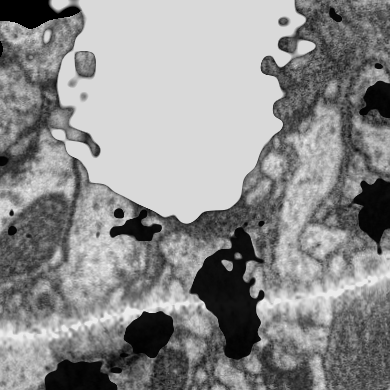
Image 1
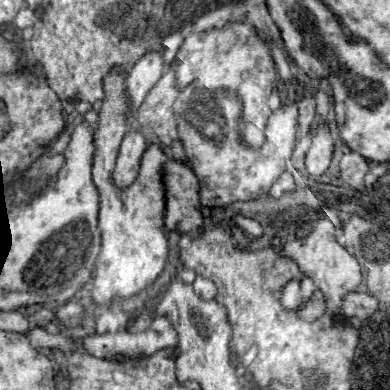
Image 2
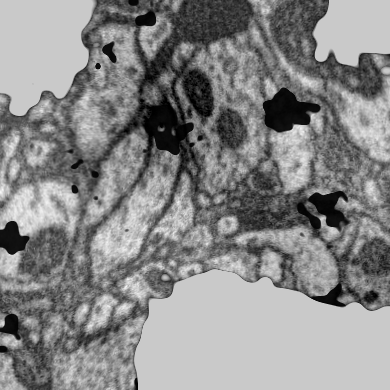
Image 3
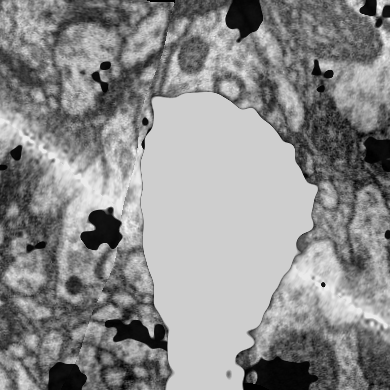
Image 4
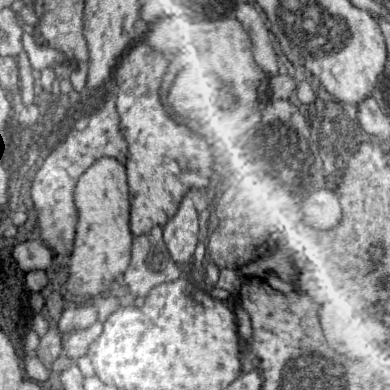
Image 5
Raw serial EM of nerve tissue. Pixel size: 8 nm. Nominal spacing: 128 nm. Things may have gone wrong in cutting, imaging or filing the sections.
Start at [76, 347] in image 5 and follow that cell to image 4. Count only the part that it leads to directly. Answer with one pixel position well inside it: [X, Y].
[111, 314]

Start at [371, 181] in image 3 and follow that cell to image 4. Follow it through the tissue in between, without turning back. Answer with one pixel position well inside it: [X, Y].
[371, 229]

